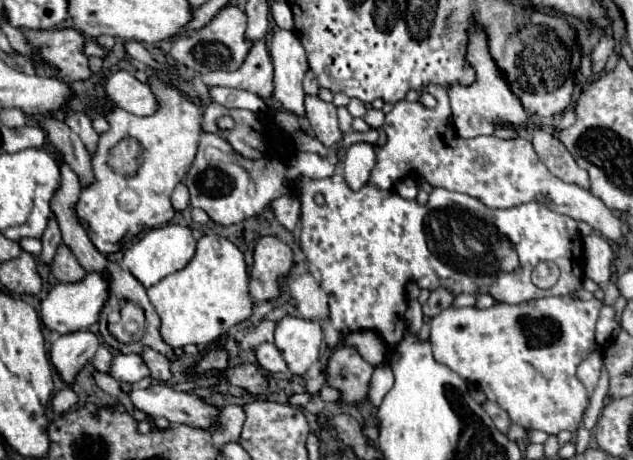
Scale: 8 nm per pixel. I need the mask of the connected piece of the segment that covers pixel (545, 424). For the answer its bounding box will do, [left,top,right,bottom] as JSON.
[431,297,601,435]

